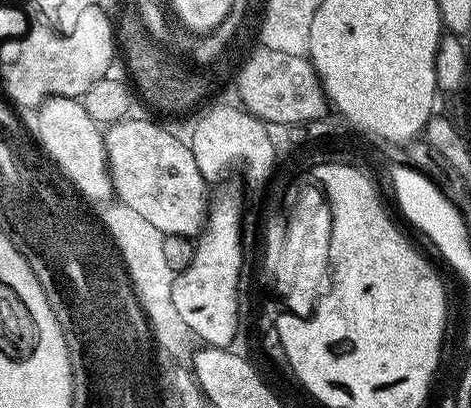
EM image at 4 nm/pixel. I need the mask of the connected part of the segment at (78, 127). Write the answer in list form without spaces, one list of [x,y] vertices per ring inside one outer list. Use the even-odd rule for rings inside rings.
[[[49,95],[44,99],[35,121],[35,137],[40,148],[84,198],[97,201],[110,198],[110,177],[106,174],[103,135],[98,124],[87,116],[80,100],[74,97]]]

